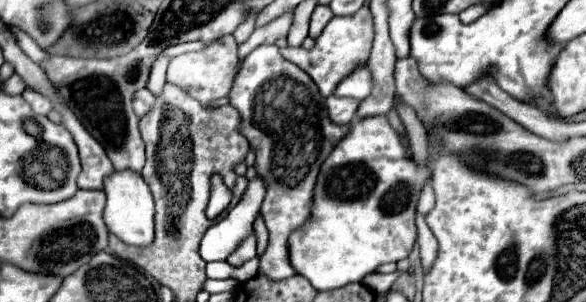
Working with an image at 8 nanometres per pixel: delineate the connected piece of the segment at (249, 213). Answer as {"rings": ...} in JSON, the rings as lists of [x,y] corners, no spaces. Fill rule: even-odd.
{"rings":[[[255,178],[249,182],[249,188],[243,200],[223,218],[219,224],[213,224],[201,240],[201,258],[205,262],[221,260],[225,262],[231,252],[253,232],[253,222],[259,214],[259,206],[265,196],[263,180]]]}

